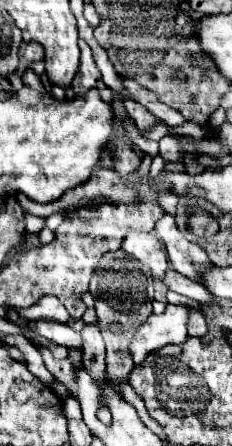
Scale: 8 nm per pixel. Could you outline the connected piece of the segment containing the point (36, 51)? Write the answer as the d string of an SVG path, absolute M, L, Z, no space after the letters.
M24 42L24 44L20 46L20 56L26 58L28 62L32 62L32 60L42 60L42 58L44 58L44 48L42 48L38 42L36 42L36 44L34 44L34 42L28 42L28 44Z

